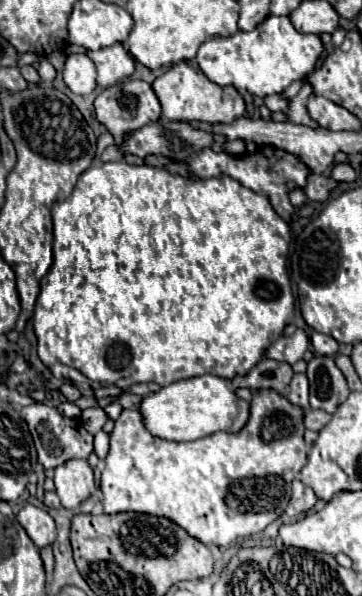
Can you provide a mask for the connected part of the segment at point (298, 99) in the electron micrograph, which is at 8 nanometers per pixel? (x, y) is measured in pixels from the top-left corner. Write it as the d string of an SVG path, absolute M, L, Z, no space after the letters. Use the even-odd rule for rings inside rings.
M305 82L305 86L301 88L301 92L289 102L289 108L285 112L287 120L291 124L303 124L303 126L311 126L311 128L319 128L319 124L315 124L315 120L311 120L309 112L307 112L307 100L311 96L311 84ZM309 86L309 88L307 88Z

